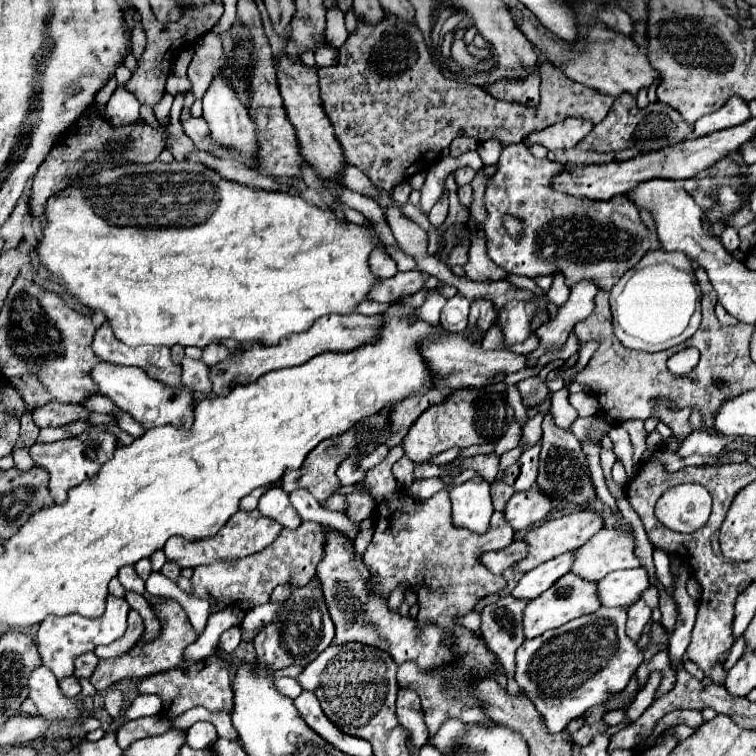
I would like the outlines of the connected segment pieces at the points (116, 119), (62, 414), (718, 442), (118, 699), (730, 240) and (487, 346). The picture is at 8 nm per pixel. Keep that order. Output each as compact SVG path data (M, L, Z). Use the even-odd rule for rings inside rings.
M118 86L114 90L110 102L106 104L106 118L114 126L136 122L140 118L140 104L134 96L130 96L130 92L126 92L122 86Z
M58 400L44 404L42 408L34 408L32 416L34 416L34 424L38 428L48 428L48 426L62 426L68 424L72 420L80 420L86 418L88 410L82 408L80 404L58 404Z
M692 432L690 436L684 438L680 450L678 450L678 456L680 458L686 458L686 456L692 456L692 454L718 454L728 442L732 440L744 440L744 442L752 442L748 438L728 438L728 436L710 436L710 434L704 434L704 432Z
M120 690L106 692L106 704L104 704L104 708L108 710L108 714L112 718L116 718L120 714L120 708L122 708L122 692Z
M722 222L722 224L724 224L724 226L722 226L722 236L720 236L720 240L722 240L724 248L726 248L726 250L736 250L738 244L740 244L740 240L738 240L738 230L736 230L734 226L726 224L726 222Z
M490 328L482 340L482 348L484 350L494 350L494 348L502 348L502 336L498 332L498 328Z

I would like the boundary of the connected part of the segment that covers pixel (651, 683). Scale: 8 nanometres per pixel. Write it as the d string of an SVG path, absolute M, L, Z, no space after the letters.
M652 670L646 686L636 694L636 700L628 706L628 712L626 712L628 722L636 720L636 718L652 704L654 696L656 696L656 692L658 692L658 688L660 688L660 682L662 682L662 672L660 672L660 670Z

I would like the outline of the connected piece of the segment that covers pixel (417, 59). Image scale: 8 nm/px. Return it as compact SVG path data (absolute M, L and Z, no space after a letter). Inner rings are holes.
M384 14L378 24L370 24L358 18L358 28L348 36L348 40L340 46L338 64L320 68L320 98L326 116L334 126L336 140L346 156L346 162L360 168L376 188L392 192L400 182L408 180L418 172L426 172L442 154L446 146L458 136L458 130L464 134L484 142L488 138L498 138L502 144L514 144L528 138L532 132L544 130L550 124L564 120L566 116L582 118L588 122L600 122L608 110L612 108L614 98L600 94L580 82L570 80L550 62L542 64L542 84L540 84L540 104L526 106L518 102L506 102L490 96L480 86L466 86L448 80L432 62L428 48L424 44L422 32L416 24L406 20L398 20L394 14Z

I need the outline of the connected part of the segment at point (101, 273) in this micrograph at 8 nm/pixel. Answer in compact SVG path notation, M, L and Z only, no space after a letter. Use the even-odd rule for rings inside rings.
M156 160L156 162L152 162L152 164L126 164L126 166L118 166L118 168L102 168L102 170L94 172L94 174L90 174L88 178L82 178L80 182L68 186L66 190L50 196L50 198L48 198L48 204L46 204L46 218L48 218L48 226L42 230L42 244L38 246L38 252L36 252L36 258L34 258L36 264L40 264L40 268L42 268L50 278L56 278L62 286L66 286L66 292L74 294L84 306L88 306L88 308L92 308L92 310L102 310L102 312L106 314L106 318L110 320L112 330L114 330L114 334L118 336L118 340L122 340L122 342L128 344L128 346L144 346L144 344L152 344L152 346L174 346L174 344L182 344L182 346L198 346L198 348L204 348L206 344L218 342L220 338L234 338L234 340L238 340L238 342L248 342L248 344L252 344L252 342L262 342L262 344L268 344L268 346L270 346L270 344L278 344L282 338L290 338L292 334L306 332L320 316L326 316L326 314L332 314L332 312L336 312L336 314L352 314L352 312L356 312L358 304L368 298L372 286L374 286L376 282L380 282L380 278L374 276L372 270L370 270L368 256L370 256L370 252L372 252L374 248L382 248L382 250L386 252L386 246L384 246L384 242L380 240L380 236L378 236L378 232L376 232L376 226L374 226L372 222L362 224L362 226L360 226L360 224L354 224L354 222L348 222L346 218L338 216L338 214L336 214L334 210L330 210L330 208L324 208L324 210L322 210L322 208L318 208L318 206L312 206L312 204L304 202L304 198L302 198L298 192L282 192L282 190L278 190L278 192L268 192L268 190L248 188L248 186L238 184L238 182L234 182L234 180L222 178L216 170L212 170L212 168L208 168L208 166L200 164L200 162L190 162L190 160L188 160L188 162L172 162L172 164L164 164L164 162Z

